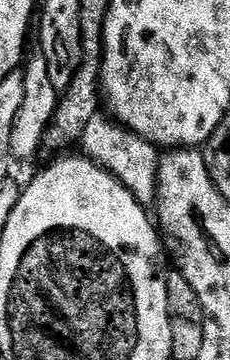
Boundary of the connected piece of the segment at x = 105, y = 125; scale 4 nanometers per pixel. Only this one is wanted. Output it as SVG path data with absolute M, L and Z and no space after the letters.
M99 112L94 118L87 120L87 128L83 128L79 146L84 157L93 159L97 165L115 175L123 188L127 188L127 192L131 192L131 196L139 200L141 206L149 208L156 203L157 169L162 155L158 147L152 146L146 138L140 138L134 130L128 130L112 117Z

